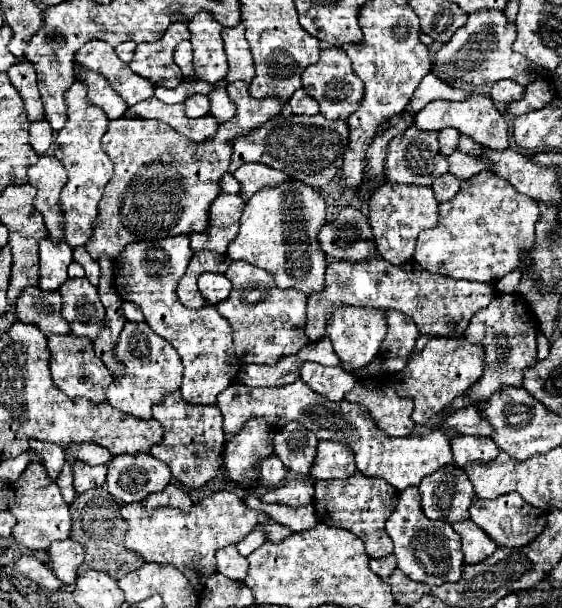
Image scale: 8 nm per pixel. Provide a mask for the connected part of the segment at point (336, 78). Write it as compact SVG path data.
M333 48L323 50L319 62L309 66L301 74L301 80L303 80L305 92L319 102L321 114L329 120L337 120L337 118L347 120L361 104L361 98L363 98L361 78L357 78L357 74L353 74L353 68L351 68L351 62L349 62L349 56L345 54L345 50L333 50Z

